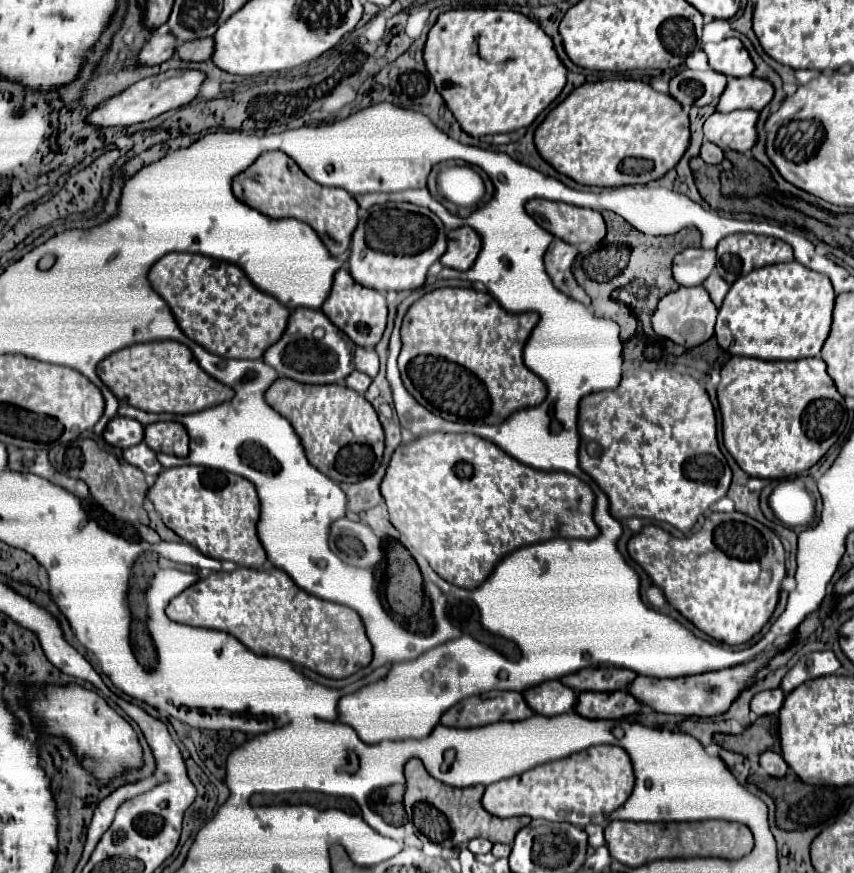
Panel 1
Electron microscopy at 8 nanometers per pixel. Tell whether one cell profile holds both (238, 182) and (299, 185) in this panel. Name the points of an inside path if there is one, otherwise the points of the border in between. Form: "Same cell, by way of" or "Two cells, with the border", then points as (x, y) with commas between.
Same cell, by way of (247, 184), (267, 193), (280, 188)

